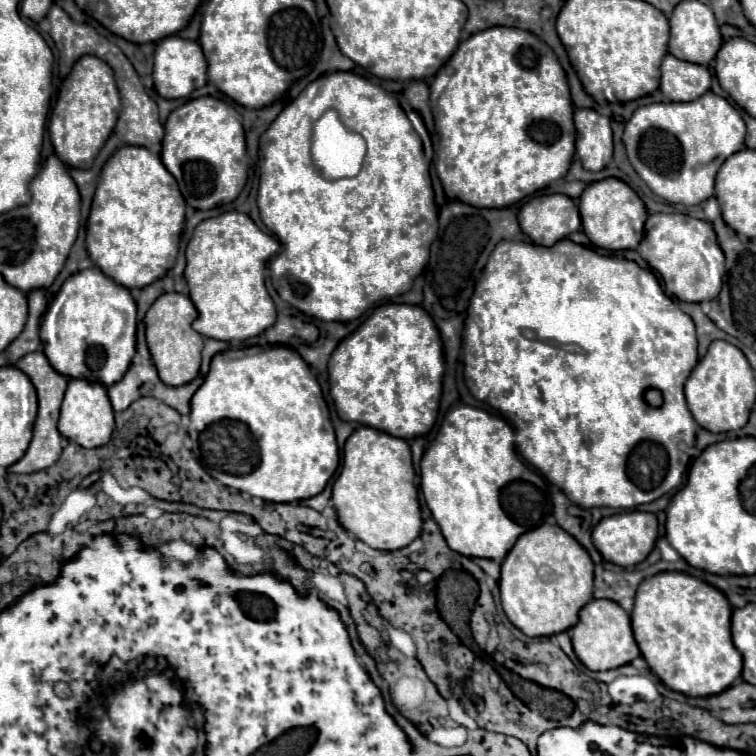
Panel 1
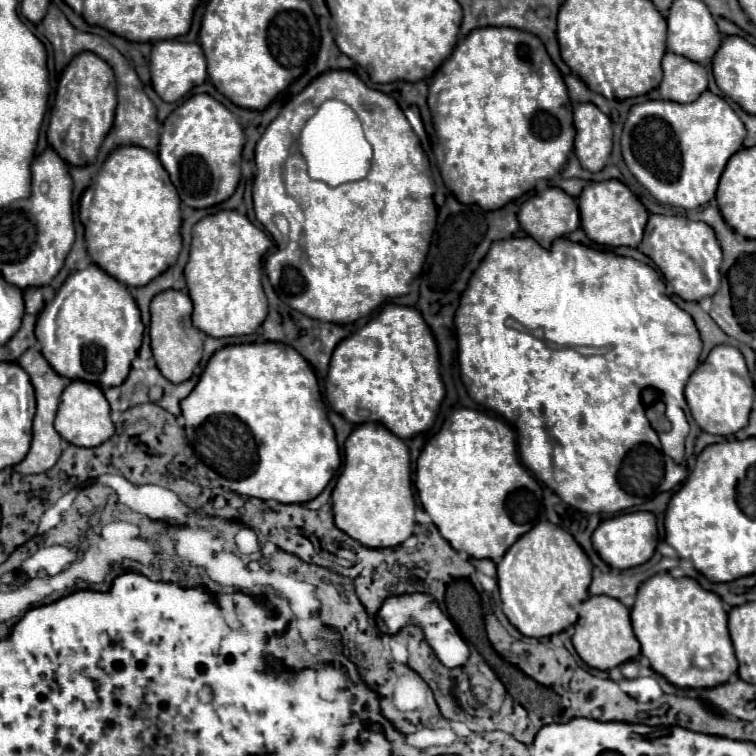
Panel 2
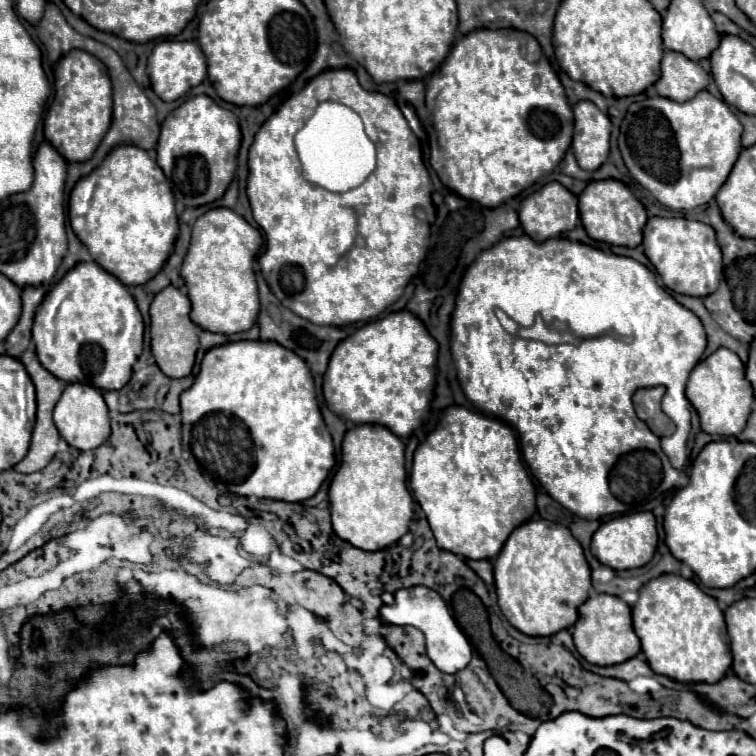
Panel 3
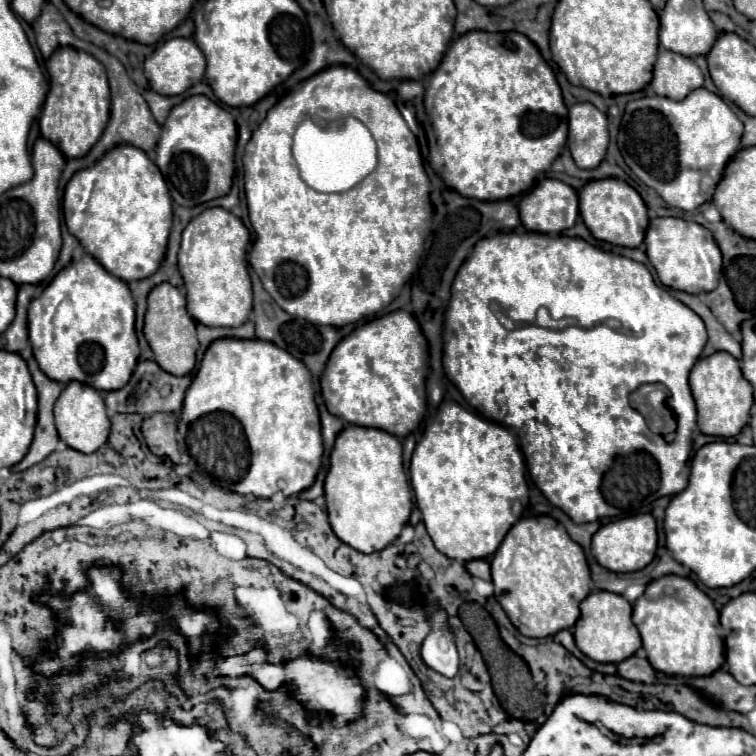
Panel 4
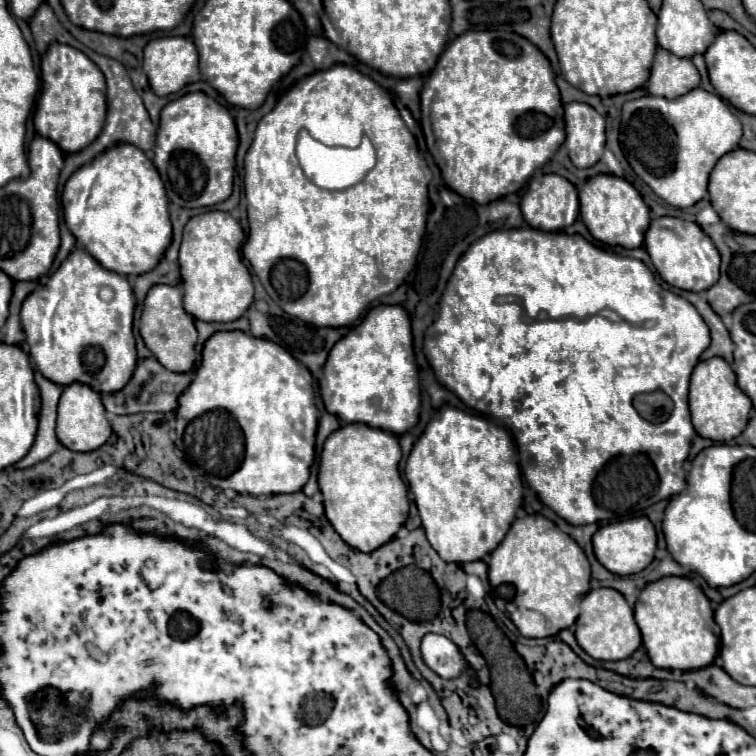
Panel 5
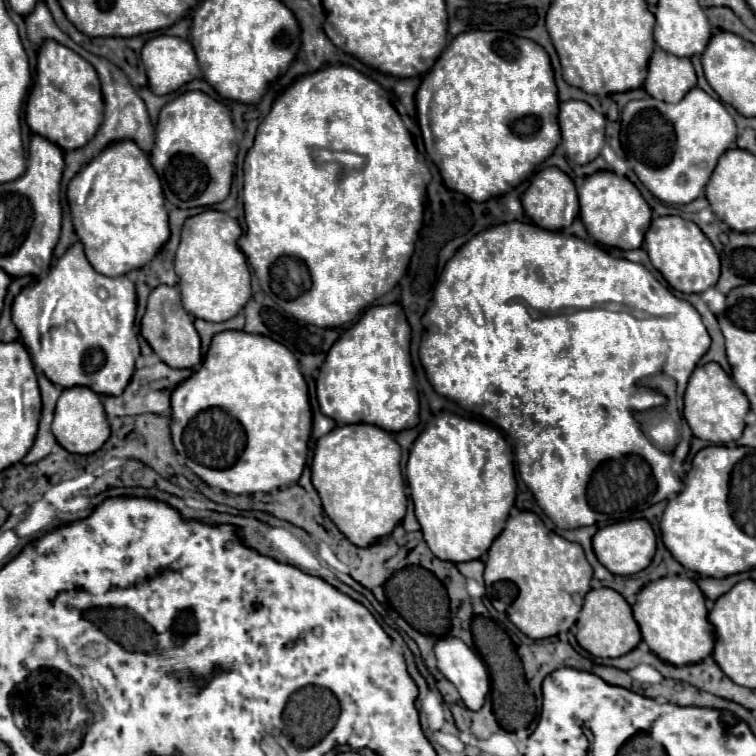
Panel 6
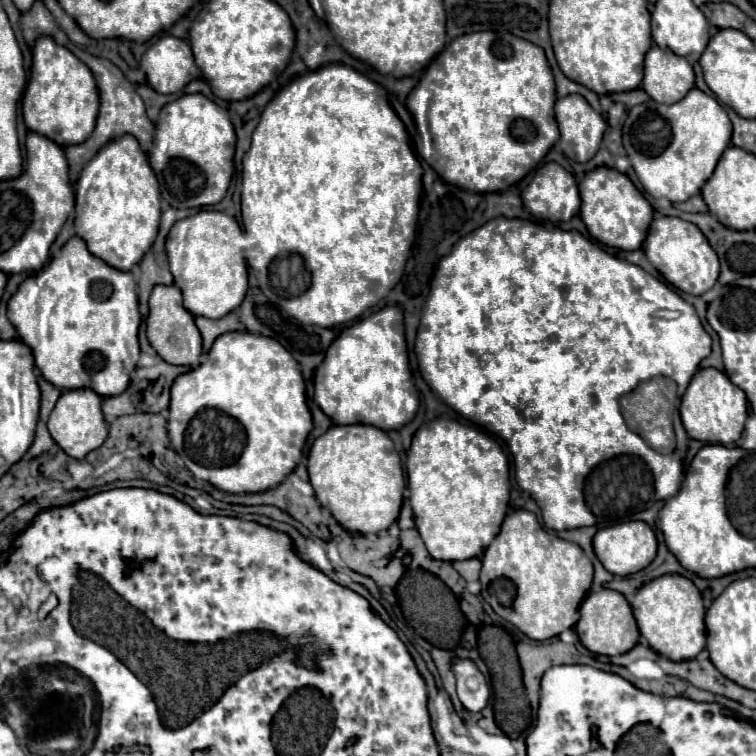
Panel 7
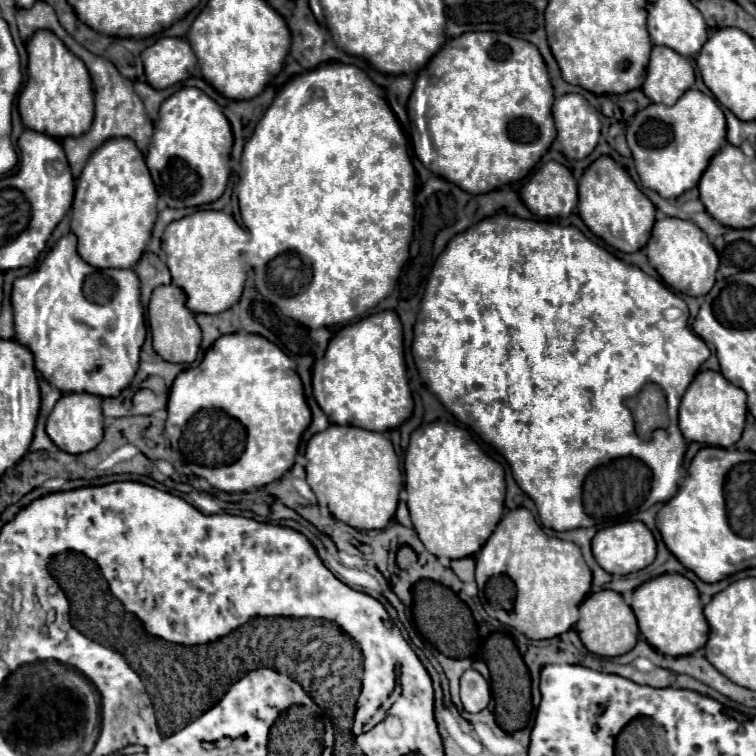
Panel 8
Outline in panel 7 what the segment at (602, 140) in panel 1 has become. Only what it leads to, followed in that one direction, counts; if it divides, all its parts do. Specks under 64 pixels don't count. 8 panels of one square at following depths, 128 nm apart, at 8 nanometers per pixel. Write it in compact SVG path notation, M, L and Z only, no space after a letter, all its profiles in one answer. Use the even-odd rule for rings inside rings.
M570 94L556 102L556 122L560 128L560 148L568 160L588 162L600 148L606 122L580 96Z

